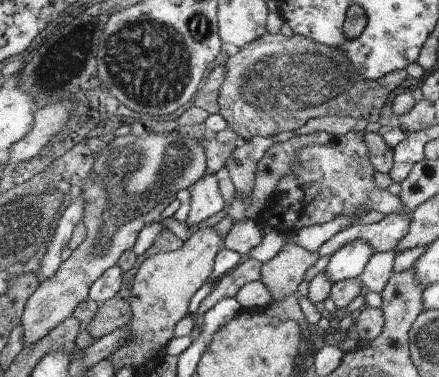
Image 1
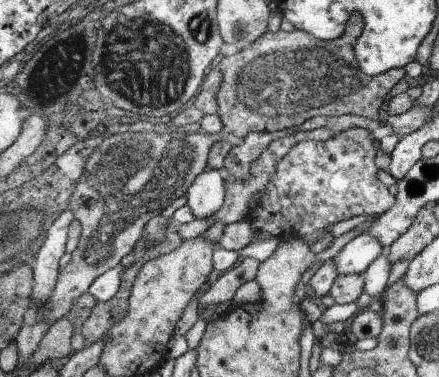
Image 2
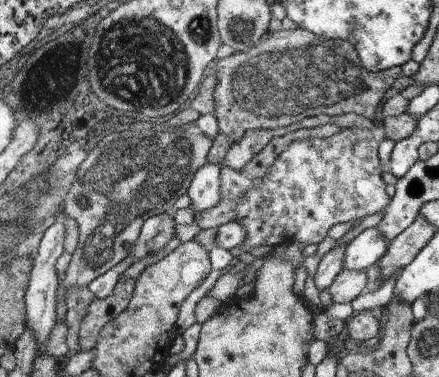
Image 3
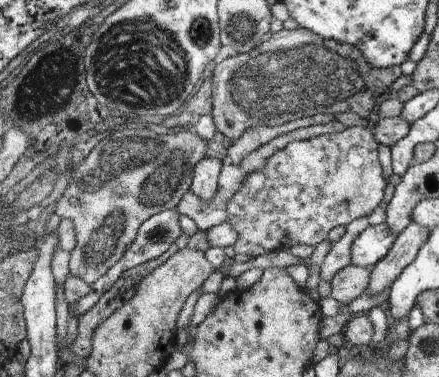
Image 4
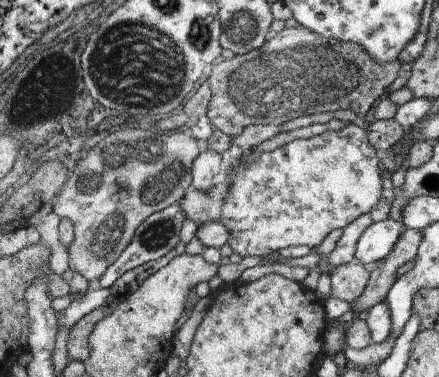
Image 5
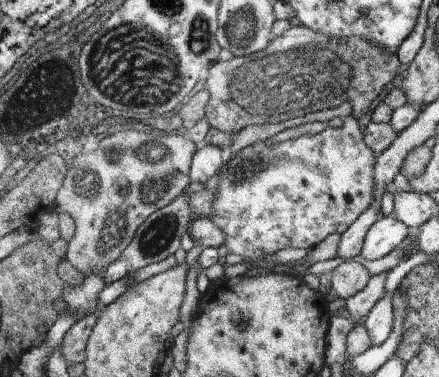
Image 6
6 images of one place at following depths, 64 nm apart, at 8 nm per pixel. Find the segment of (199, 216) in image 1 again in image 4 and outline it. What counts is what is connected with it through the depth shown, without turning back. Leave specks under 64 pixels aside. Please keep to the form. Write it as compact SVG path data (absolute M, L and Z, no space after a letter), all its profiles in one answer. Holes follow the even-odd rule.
M205 154L205 158L201 158L201 162L195 164L193 168L193 180L191 180L191 192L195 196L199 196L201 200L209 202L219 186L219 174L221 174L221 160L217 158L209 158Z

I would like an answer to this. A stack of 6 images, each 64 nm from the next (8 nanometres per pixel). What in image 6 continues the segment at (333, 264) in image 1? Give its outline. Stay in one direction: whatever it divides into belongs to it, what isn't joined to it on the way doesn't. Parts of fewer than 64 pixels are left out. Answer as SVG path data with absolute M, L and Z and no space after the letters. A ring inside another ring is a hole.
M393 214L377 220L363 242L361 248L361 256L365 260L377 260L383 258L385 254L389 254L395 246L401 246L401 242L411 236L413 232L409 230L409 226L405 226L399 218L395 218Z

